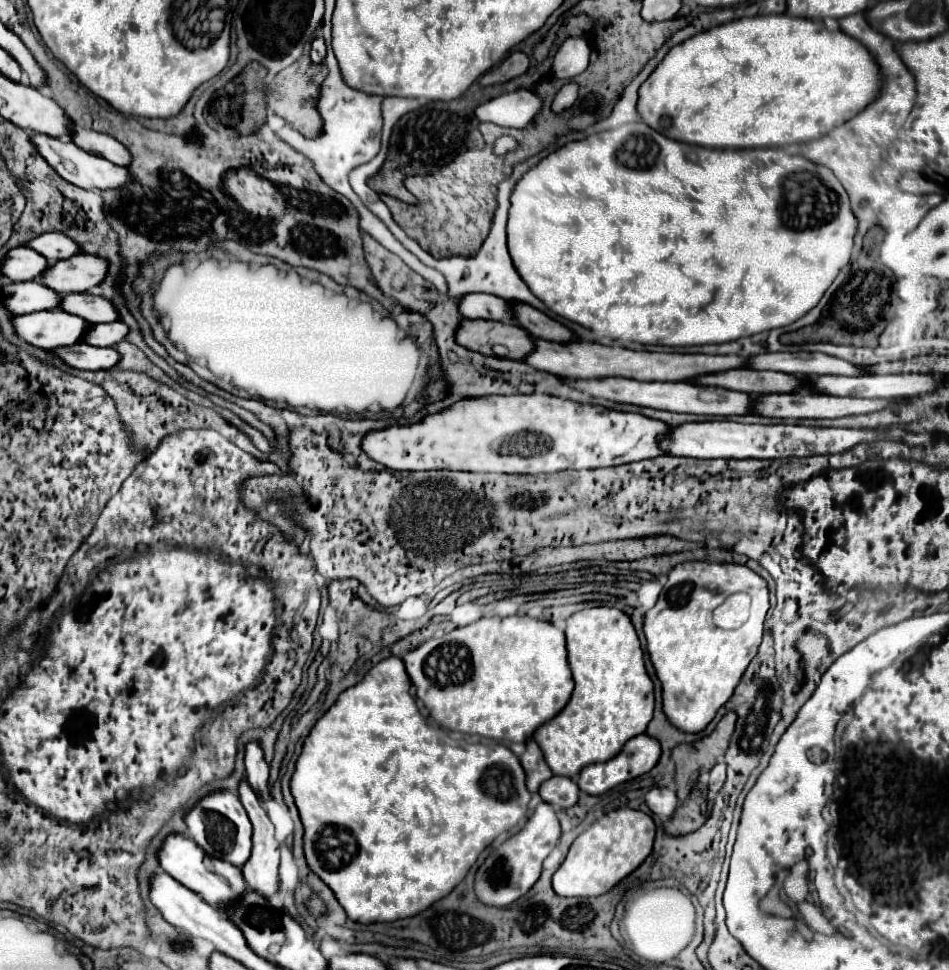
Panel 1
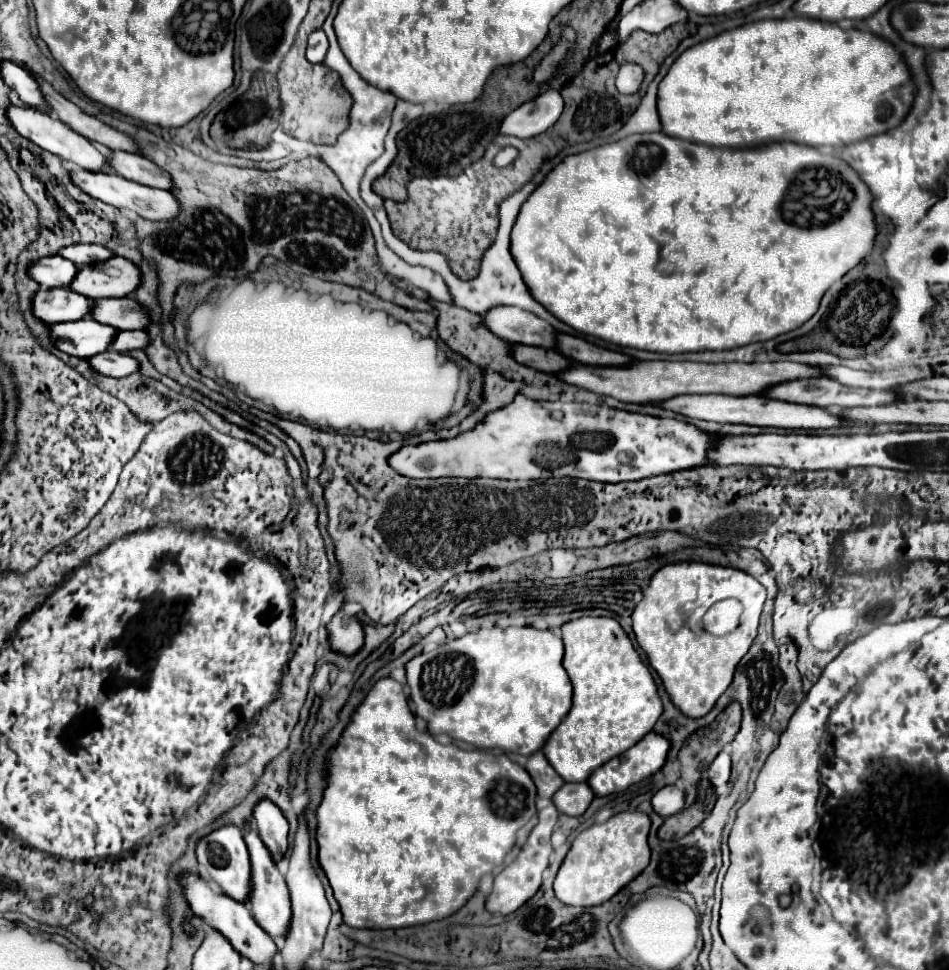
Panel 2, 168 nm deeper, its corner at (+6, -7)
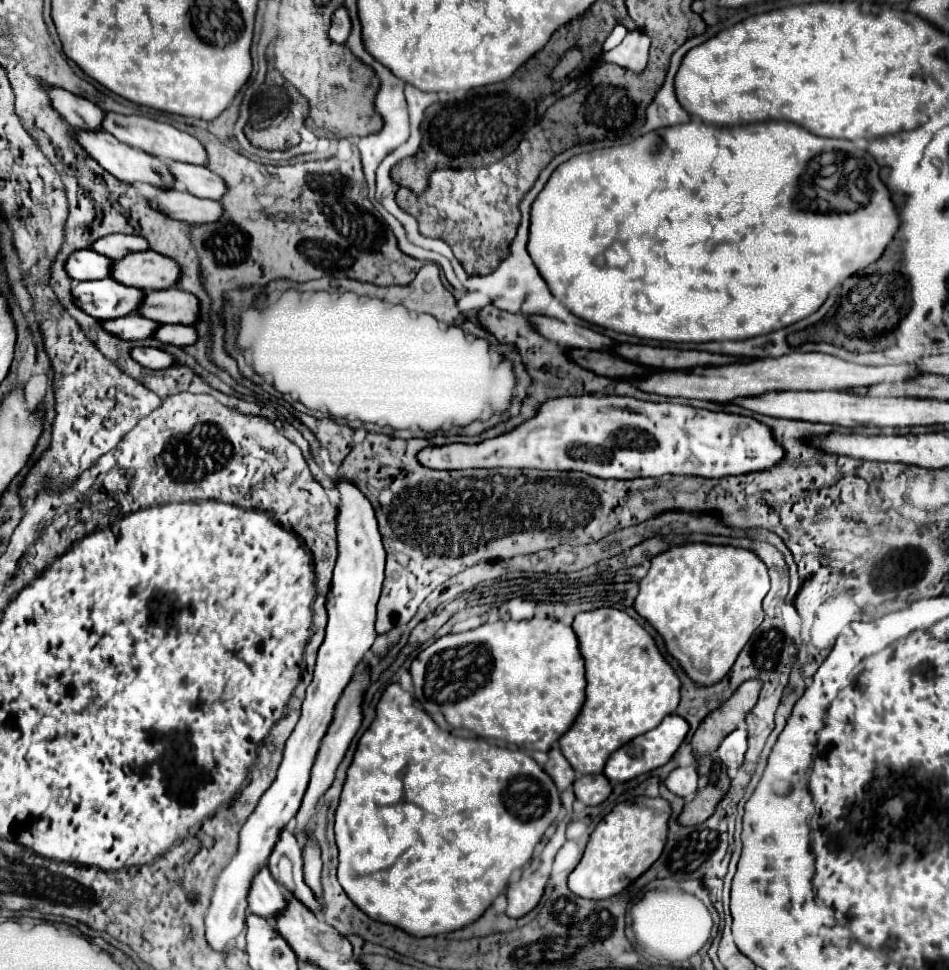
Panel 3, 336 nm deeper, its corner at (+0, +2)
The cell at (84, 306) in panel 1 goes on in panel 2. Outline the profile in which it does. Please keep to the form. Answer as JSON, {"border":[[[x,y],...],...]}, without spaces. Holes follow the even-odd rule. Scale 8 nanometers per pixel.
{"border":[[[131,297],[97,299],[91,309],[91,319],[115,329],[145,329],[147,315]]]}

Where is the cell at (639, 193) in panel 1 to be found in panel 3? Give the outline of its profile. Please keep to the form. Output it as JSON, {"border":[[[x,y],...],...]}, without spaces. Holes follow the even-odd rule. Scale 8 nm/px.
{"border":[[[693,118],[693,120],[691,120],[691,122],[685,122],[685,124],[675,124],[675,126],[669,126],[669,128],[659,128],[659,130],[653,130],[653,132],[649,132],[649,134],[643,134],[643,136],[641,136],[641,138],[637,138],[637,140],[633,140],[633,142],[629,142],[629,144],[623,144],[623,146],[613,146],[613,148],[601,148],[601,150],[593,150],[593,152],[587,152],[587,154],[579,154],[579,156],[573,156],[573,158],[571,158],[571,160],[567,160],[567,162],[565,162],[565,164],[561,164],[561,166],[559,166],[559,168],[557,168],[557,170],[555,170],[555,172],[553,172],[553,176],[551,176],[551,178],[549,178],[549,182],[547,182],[547,184],[545,184],[545,188],[543,188],[543,190],[541,190],[541,194],[539,194],[539,196],[537,196],[537,200],[535,200],[535,202],[533,202],[533,208],[531,208],[531,228],[529,228],[529,254],[531,254],[531,256],[533,256],[533,262],[535,262],[535,264],[537,264],[537,270],[539,270],[539,272],[541,272],[541,276],[543,276],[543,280],[545,280],[545,282],[547,282],[547,284],[549,284],[549,288],[551,288],[551,292],[553,292],[553,294],[555,294],[555,296],[557,296],[557,298],[559,298],[559,300],[561,300],[561,302],[563,302],[563,304],[565,304],[565,308],[569,308],[569,312],[573,312],[573,314],[575,314],[575,316],[577,316],[577,318],[583,318],[583,320],[587,320],[587,322],[591,322],[591,324],[597,324],[597,326],[601,326],[601,328],[609,328],[609,330],[615,330],[615,332],[623,332],[623,334],[631,334],[631,336],[639,336],[639,338],[649,338],[649,340],[661,340],[661,342],[711,342],[711,340],[745,340],[745,338],[753,338],[753,336],[761,336],[761,334],[769,334],[769,332],[775,332],[775,330],[781,330],[781,328],[785,328],[785,326],[791,326],[791,324],[795,324],[795,322],[799,322],[799,320],[803,320],[803,318],[807,318],[807,316],[811,316],[811,314],[813,314],[813,312],[817,312],[817,310],[819,310],[819,308],[821,308],[821,304],[823,304],[823,302],[825,302],[825,298],[827,298],[827,294],[829,294],[829,292],[831,292],[831,290],[833,290],[833,288],[835,288],[835,286],[837,286],[837,284],[841,284],[841,282],[843,282],[843,280],[845,280],[845,278],[849,278],[849,276],[853,276],[853,274],[857,274],[857,272],[861,272],[861,270],[863,270],[863,268],[867,268],[867,266],[869,266],[869,264],[873,264],[873,262],[875,262],[875,260],[879,260],[879,258],[881,258],[881,254],[883,254],[883,250],[885,250],[885,248],[887,248],[887,244],[889,244],[889,242],[891,242],[891,240],[893,240],[893,236],[895,236],[895,232],[897,232],[897,230],[899,230],[899,224],[901,224],[901,222],[899,222],[899,216],[897,216],[897,212],[895,212],[895,206],[893,206],[893,202],[891,202],[891,194],[889,194],[889,188],[887,188],[887,186],[885,186],[885,184],[883,184],[883,180],[881,180],[881,178],[879,178],[879,166],[877,166],[877,162],[875,162],[875,160],[873,160],[873,156],[871,156],[871,154],[869,154],[869,152],[867,152],[867,150],[861,150],[861,148],[857,148],[857,146],[853,146],[853,142],[849,142],[849,140],[833,140],[833,138],[821,138],[821,136],[815,136],[815,134],[811,134],[811,132],[807,132],[807,130],[805,130],[805,128],[801,128],[801,126],[797,126],[797,124],[793,124],[793,122],[757,122],[757,124],[745,124],[745,126],[711,126],[711,124],[705,124],[705,122],[703,122],[703,120],[699,120],[699,118]],[[821,150],[839,150],[839,152],[841,152],[841,154],[843,154],[843,160],[841,160],[841,156],[839,156],[839,162],[841,162],[841,164],[837,164],[837,172],[835,172],[835,174],[833,174],[833,176],[827,176],[827,178],[825,178],[825,176],[823,176],[823,178],[821,178],[821,176],[819,176],[819,174],[815,174],[815,172],[811,172],[811,170],[809,170],[809,164],[811,164],[811,160],[813,160],[813,158],[815,158],[815,156],[819,156],[819,154],[821,154]],[[805,178],[809,178],[809,180],[811,180],[811,182],[817,182],[817,184],[815,184],[815,186],[813,186],[813,184],[811,184],[811,186],[809,186],[809,188],[805,188]]]}

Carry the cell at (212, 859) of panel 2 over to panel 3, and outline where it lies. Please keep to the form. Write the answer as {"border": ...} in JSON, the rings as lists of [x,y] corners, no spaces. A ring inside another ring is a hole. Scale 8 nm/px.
{"border":[[[263,868],[257,874],[257,880],[253,880],[253,888],[249,892],[249,908],[253,910],[253,914],[269,922],[275,920],[287,908],[285,890],[273,880],[267,868]]]}

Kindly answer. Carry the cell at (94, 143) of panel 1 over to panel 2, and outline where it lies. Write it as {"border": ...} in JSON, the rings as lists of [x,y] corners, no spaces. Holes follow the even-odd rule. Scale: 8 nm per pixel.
{"border":[[[111,151],[107,157],[107,165],[117,175],[147,185],[147,187],[159,187],[159,189],[171,189],[171,181],[163,169],[159,169],[155,163],[147,161],[145,157],[137,153],[125,153],[125,151]]]}

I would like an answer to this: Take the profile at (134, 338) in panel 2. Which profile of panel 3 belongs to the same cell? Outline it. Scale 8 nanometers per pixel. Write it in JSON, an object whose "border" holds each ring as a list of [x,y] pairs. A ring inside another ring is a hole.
{"border":[[[165,324],[157,330],[157,340],[165,342],[165,344],[177,344],[177,346],[191,346],[197,342],[199,334],[193,326],[171,326]]]}

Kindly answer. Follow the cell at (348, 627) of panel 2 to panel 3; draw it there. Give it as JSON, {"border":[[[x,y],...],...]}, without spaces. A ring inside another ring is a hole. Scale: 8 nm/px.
{"border":[[[347,478],[335,480],[335,488],[339,490],[341,502],[337,510],[337,564],[333,570],[331,588],[327,594],[327,612],[329,624],[325,642],[319,648],[317,666],[313,682],[307,688],[307,698],[303,702],[303,714],[293,734],[285,742],[283,760],[277,768],[277,776],[269,790],[261,796],[257,808],[247,818],[243,828],[239,830],[239,850],[231,858],[231,862],[223,868],[215,882],[215,892],[211,896],[211,906],[205,916],[205,932],[207,942],[213,950],[225,950],[227,942],[235,942],[241,934],[247,918],[247,894],[255,874],[267,866],[267,860],[279,840],[281,830],[289,824],[291,818],[299,812],[303,794],[309,784],[309,770],[313,766],[315,754],[319,750],[319,742],[325,736],[329,722],[333,720],[333,708],[349,684],[357,664],[365,658],[367,650],[373,646],[375,634],[375,606],[381,594],[383,584],[383,568],[385,568],[385,550],[381,544],[381,534],[377,530],[377,518],[371,502],[363,496],[363,492]]]}

